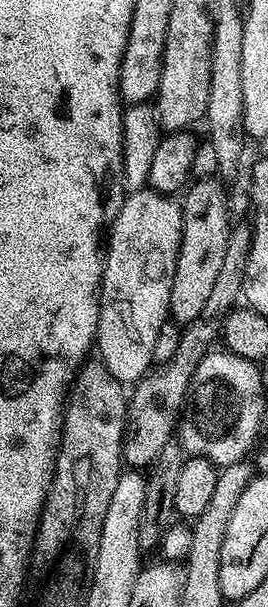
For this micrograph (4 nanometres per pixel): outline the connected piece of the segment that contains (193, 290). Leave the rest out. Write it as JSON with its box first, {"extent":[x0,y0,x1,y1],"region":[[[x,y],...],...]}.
{"extent":[169,178,231,324],"region":[[[194,178],[183,192],[181,205],[181,244],[175,265],[175,281],[171,285],[169,312],[178,324],[195,321],[211,297],[211,289],[223,269],[223,257],[227,254],[227,241],[231,230],[229,223],[229,195],[220,178]]]}

